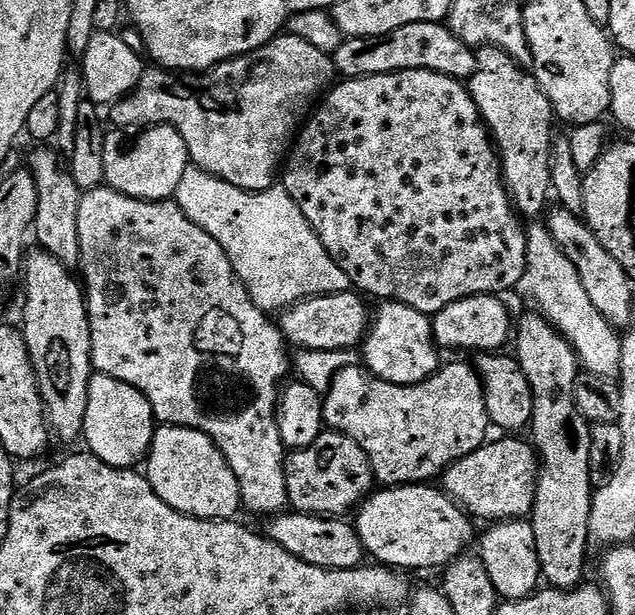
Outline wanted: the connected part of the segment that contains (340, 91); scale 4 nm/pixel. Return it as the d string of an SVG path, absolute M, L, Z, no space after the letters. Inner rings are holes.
M403 70L378 76L342 79L329 89L300 129L283 165L283 187L287 194L291 194L295 206L303 210L303 218L307 218L319 242L323 242L327 254L331 254L339 270L347 274L350 285L366 297L378 296L378 301L381 302L406 304L423 315L432 317L439 310L443 310L443 306L451 306L451 302L459 302L463 298L495 296L509 291L512 293L525 273L527 228L525 224L521 225L522 217L514 208L509 190L505 187L505 175L501 172L501 158L497 146L468 87L447 74L431 70Z

